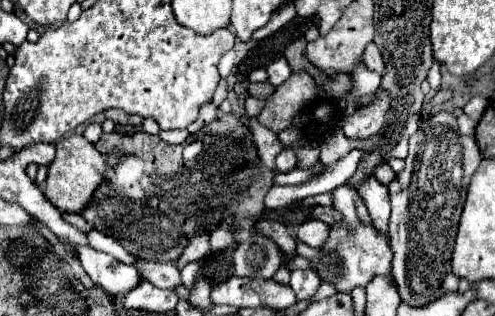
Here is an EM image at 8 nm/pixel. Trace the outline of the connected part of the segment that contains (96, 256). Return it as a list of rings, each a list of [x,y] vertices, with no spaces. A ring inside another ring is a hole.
[[[89,244],[75,246],[75,252],[85,272],[91,276],[91,280],[107,294],[119,296],[119,294],[133,290],[139,284],[137,270],[133,266],[119,262],[111,254],[97,252]]]

